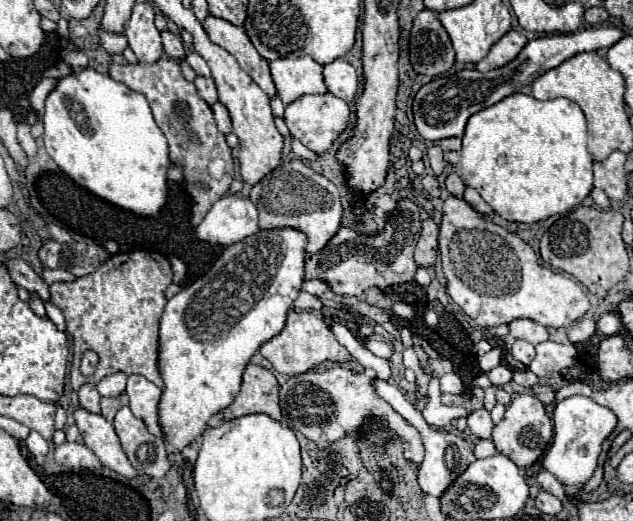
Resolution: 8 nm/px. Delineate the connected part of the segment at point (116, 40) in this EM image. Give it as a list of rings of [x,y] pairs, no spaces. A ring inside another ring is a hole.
[[[100,30],[100,42],[104,46],[104,50],[112,56],[112,54],[122,54],[128,46],[124,34],[110,34],[110,32],[104,32]]]

